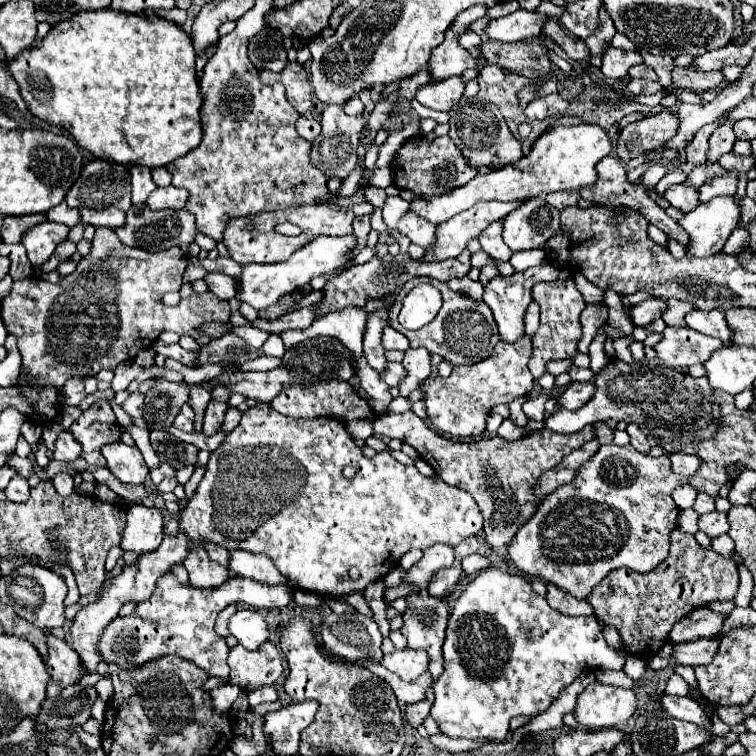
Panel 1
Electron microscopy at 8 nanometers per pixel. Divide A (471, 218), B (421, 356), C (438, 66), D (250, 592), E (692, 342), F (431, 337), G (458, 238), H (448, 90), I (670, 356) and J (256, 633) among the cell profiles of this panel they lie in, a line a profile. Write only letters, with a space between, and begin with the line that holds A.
A G
B
C
D
E I
F
H
J

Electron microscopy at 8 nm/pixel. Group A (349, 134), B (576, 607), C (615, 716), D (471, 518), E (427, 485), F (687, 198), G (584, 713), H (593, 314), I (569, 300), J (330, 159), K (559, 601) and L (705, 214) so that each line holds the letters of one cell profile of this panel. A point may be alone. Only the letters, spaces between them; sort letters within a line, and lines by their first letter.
A J
B K
C G
D E
F
H
I
L

